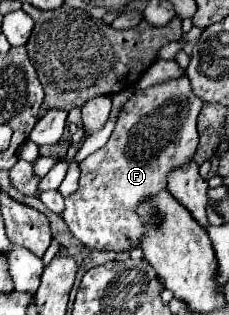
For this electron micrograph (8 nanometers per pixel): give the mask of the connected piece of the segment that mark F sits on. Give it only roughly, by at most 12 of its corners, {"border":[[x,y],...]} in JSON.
{"border":[[187,77],[135,91],[79,163],[63,221],[89,249],[133,251],[137,207],[197,149]]}

